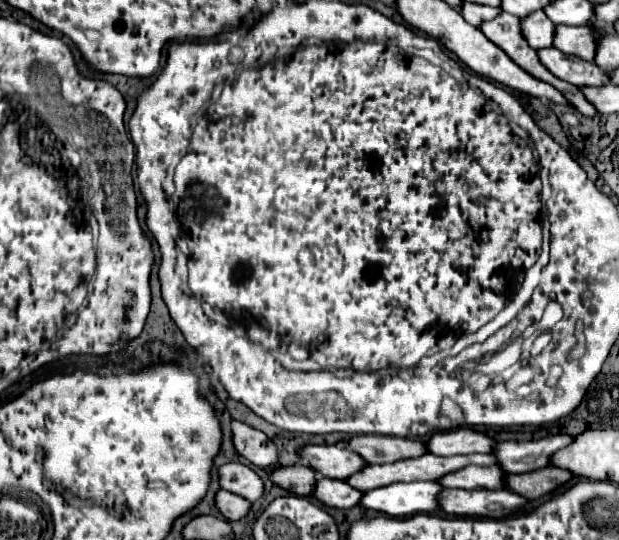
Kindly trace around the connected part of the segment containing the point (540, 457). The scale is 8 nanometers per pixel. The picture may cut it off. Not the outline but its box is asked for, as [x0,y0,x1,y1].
[493,434,571,474]

